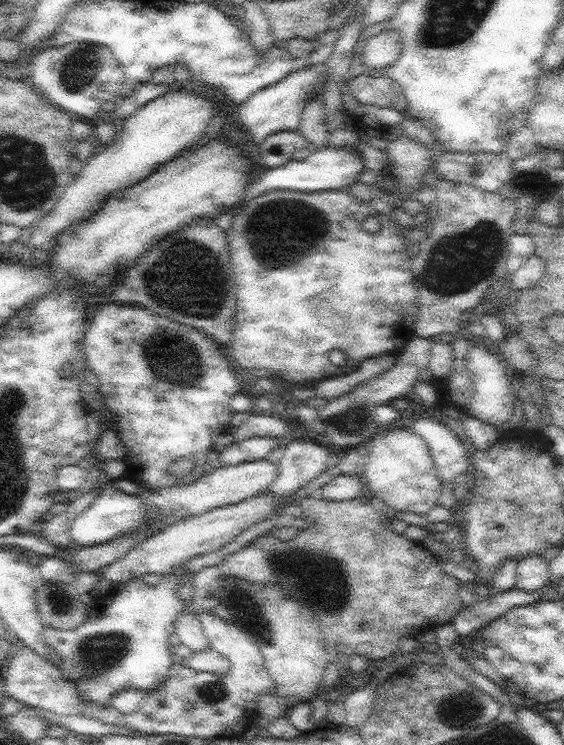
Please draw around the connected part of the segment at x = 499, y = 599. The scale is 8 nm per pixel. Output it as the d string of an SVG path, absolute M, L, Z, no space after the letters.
M514 587L512 590L502 591L493 597L476 599L472 607L459 610L452 620L460 637L469 640L475 636L486 624L494 621L517 606L542 601L544 588L537 591L525 591Z

